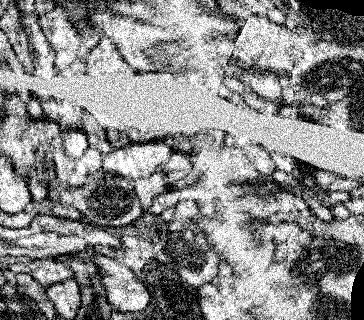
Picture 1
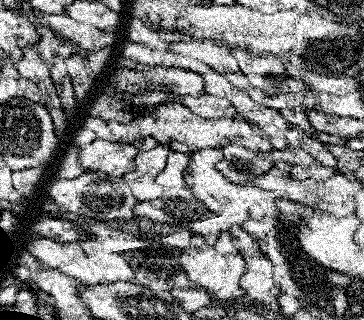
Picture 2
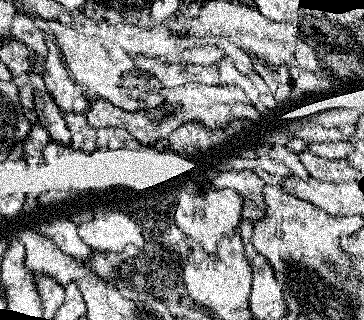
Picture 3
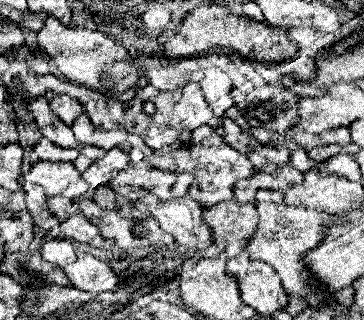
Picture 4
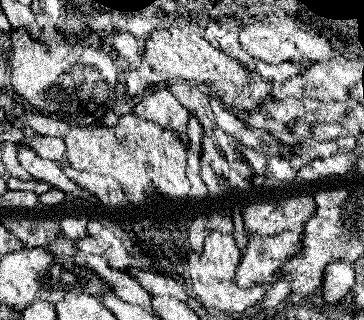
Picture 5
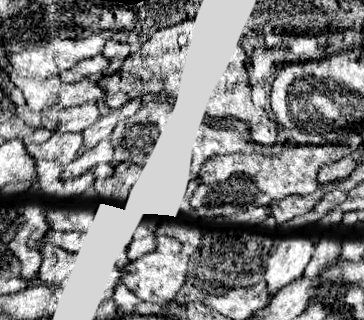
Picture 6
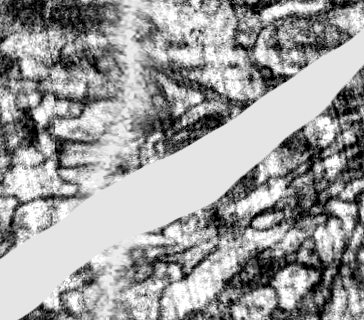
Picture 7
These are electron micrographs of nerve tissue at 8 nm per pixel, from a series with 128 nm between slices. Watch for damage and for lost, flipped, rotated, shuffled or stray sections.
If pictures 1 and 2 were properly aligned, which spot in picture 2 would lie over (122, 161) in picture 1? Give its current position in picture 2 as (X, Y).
(113, 146)

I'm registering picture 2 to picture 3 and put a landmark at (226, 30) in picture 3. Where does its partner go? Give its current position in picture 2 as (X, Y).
(205, 33)

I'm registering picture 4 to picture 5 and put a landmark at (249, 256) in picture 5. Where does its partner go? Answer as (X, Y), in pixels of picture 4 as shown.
(237, 281)

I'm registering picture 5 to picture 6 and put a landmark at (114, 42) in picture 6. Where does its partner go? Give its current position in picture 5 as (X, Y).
(240, 44)

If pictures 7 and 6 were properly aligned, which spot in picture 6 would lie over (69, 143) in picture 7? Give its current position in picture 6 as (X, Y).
(70, 172)

